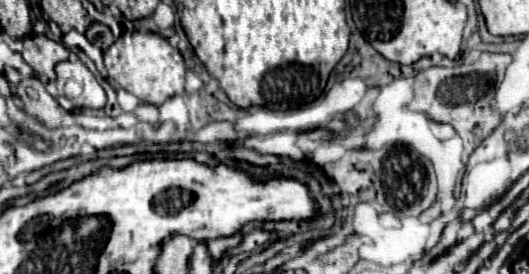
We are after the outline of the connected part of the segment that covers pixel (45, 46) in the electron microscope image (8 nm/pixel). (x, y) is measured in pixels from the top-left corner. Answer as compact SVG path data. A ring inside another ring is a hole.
M30 33L24 37L22 57L36 73L54 81L56 79L54 67L56 67L56 63L68 59L68 49L62 43L48 39L46 35Z

